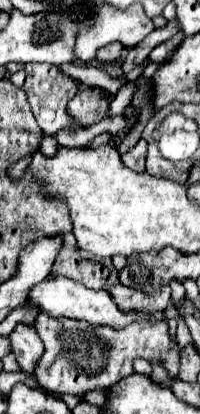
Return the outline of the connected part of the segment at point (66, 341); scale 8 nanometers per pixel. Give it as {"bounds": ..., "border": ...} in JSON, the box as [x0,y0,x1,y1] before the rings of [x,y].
{"bounds":[34,313,180,397],"border":[[[40,313],[34,329],[46,347],[34,375],[44,389],[58,395],[70,393],[82,397],[88,391],[110,389],[134,373],[132,361],[136,357],[160,363],[172,379],[180,371],[180,347],[176,339],[170,339],[166,321],[134,321],[124,329],[114,329],[110,325],[92,325],[88,321],[60,319]]]}

